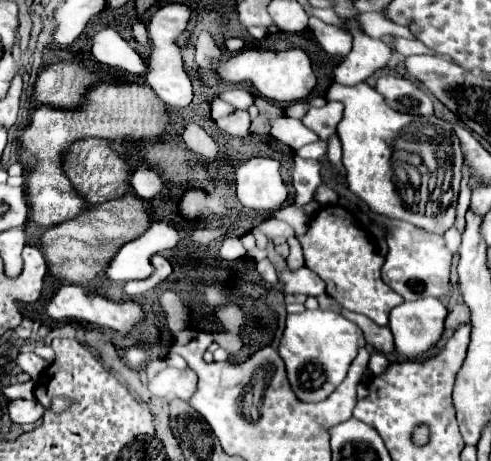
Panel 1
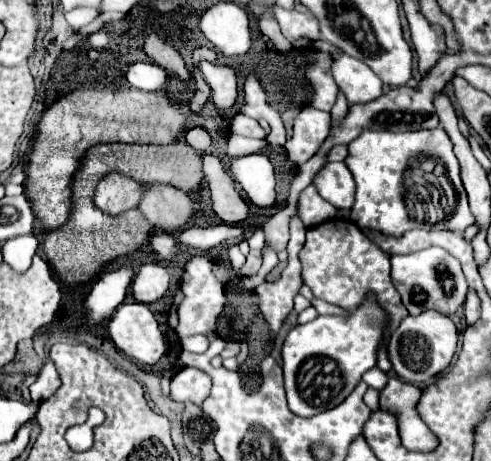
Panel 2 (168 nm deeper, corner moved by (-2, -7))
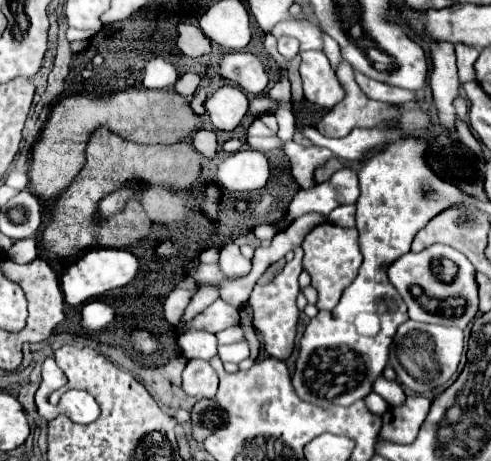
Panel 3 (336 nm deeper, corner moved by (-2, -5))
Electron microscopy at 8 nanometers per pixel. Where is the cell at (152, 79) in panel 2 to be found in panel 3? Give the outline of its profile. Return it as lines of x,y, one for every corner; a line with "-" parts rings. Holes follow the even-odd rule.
153,59
147,63
145,67
145,77
143,77
143,85
147,89
165,89
171,87
177,81
177,71
175,67
165,61
165,59

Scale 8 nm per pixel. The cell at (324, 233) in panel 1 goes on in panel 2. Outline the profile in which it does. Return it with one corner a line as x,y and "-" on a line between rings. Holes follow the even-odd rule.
333,219
319,227
307,229
307,241
299,253
299,259
303,267
303,283
311,287
315,297
343,309
355,309
357,303
365,299
367,291
375,291
381,307
389,313
387,335
401,323
403,317
407,317
407,309
403,307
389,277
391,255
379,251
379,247
349,219

